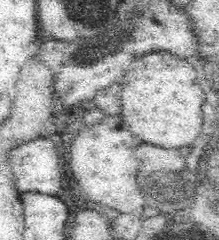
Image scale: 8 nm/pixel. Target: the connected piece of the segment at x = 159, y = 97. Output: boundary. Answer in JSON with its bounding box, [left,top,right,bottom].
[119,52,203,149]

